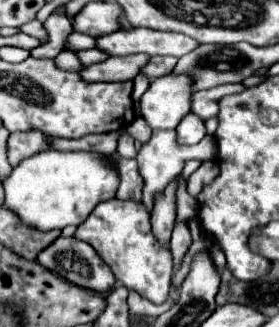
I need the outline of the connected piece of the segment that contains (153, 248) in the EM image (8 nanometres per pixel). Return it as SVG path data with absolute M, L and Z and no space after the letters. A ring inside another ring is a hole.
M117 198L105 200L89 214L83 224L77 226L75 238L91 244L101 260L111 268L115 278L127 288L137 290L153 304L163 304L167 300L173 268L171 252L167 246L159 246L159 242L155 242L155 236L151 234L149 214L143 204L123 202Z

